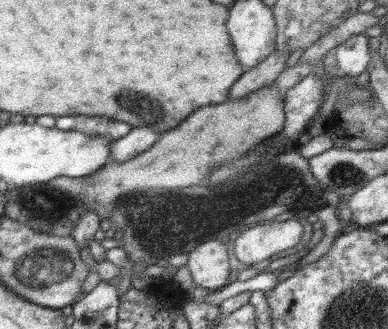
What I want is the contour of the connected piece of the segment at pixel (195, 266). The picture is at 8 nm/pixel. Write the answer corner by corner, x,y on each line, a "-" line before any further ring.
204,241
189,253
186,267
193,283
205,289
221,289
227,285
227,275
231,271
226,245
217,241

